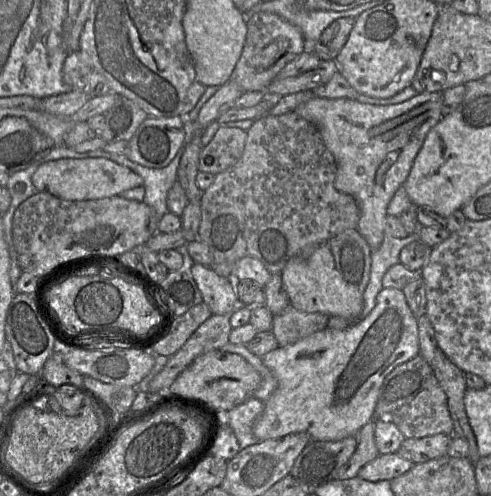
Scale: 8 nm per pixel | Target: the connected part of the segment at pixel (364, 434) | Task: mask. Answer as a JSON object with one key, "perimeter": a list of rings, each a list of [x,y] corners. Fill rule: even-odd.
{"perimeter":[[[376,421],[367,423],[357,434],[357,448],[350,459],[336,473],[334,480],[346,480],[358,476],[361,468],[380,455],[375,444]]]}

